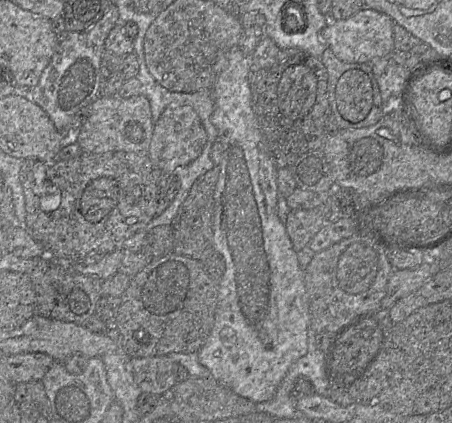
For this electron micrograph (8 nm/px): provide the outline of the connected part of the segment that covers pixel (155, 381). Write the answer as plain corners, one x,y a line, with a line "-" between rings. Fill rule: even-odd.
166,356
131,358
135,383
142,392
162,395
177,381
174,374
174,362

